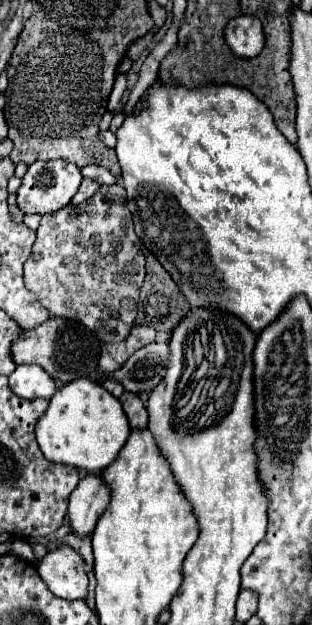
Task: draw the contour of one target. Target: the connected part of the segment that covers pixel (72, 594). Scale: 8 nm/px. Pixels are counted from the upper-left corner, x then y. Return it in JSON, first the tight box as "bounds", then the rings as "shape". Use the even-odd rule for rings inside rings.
{"bounds":[37,547,87,601],"shape":[[[59,547],[49,551],[37,565],[37,571],[57,597],[67,601],[87,599],[85,561],[77,557],[75,549]]]}

